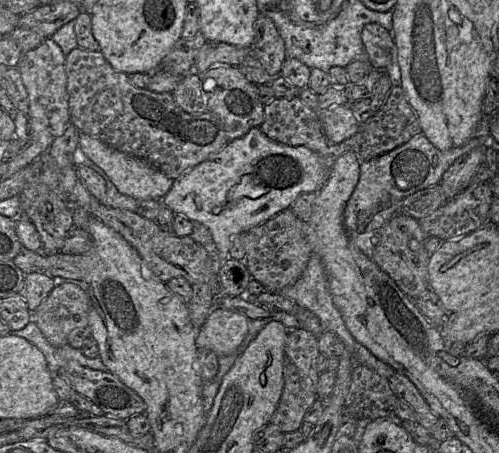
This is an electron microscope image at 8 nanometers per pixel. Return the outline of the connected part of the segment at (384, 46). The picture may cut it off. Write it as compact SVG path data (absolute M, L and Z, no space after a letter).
M378 23L366 24L361 39L373 69L385 70L392 62L394 40L390 31Z

